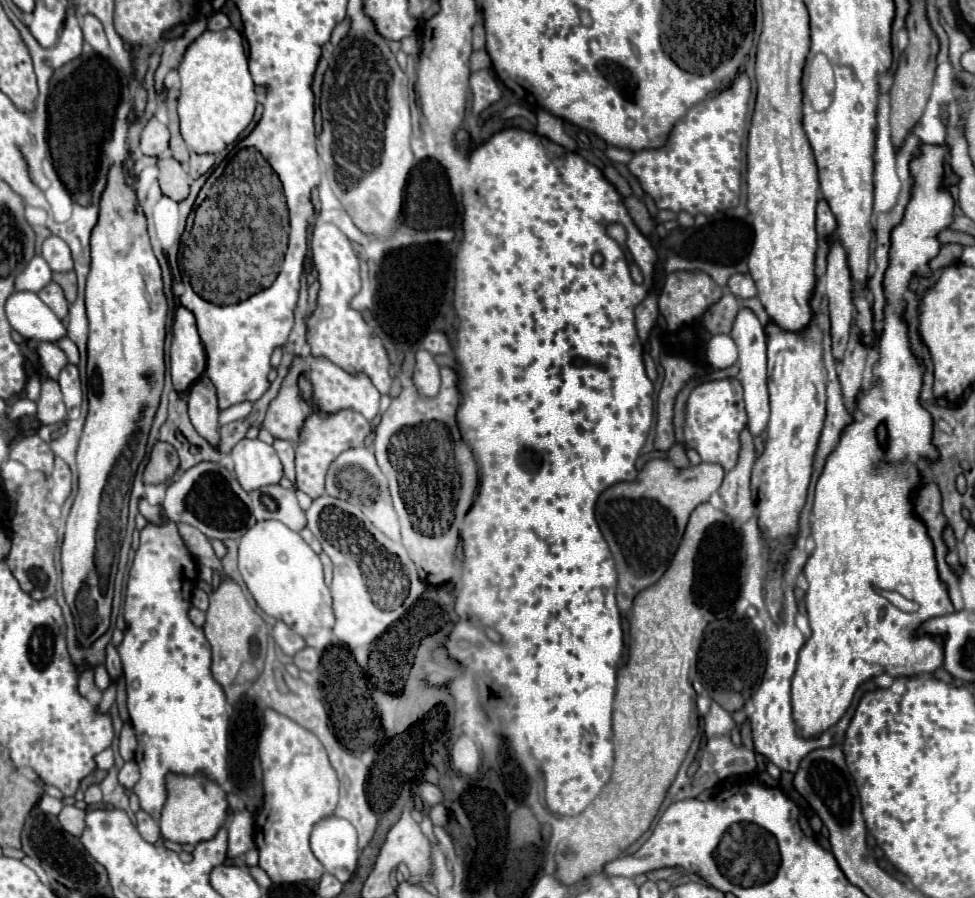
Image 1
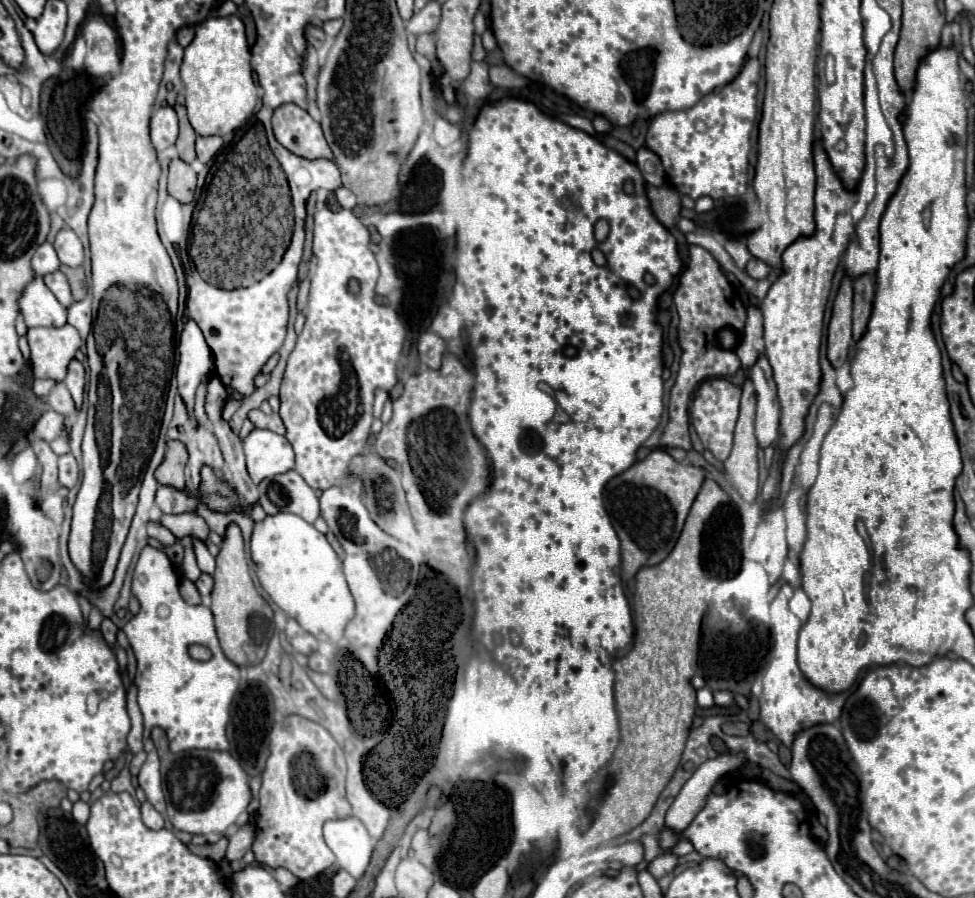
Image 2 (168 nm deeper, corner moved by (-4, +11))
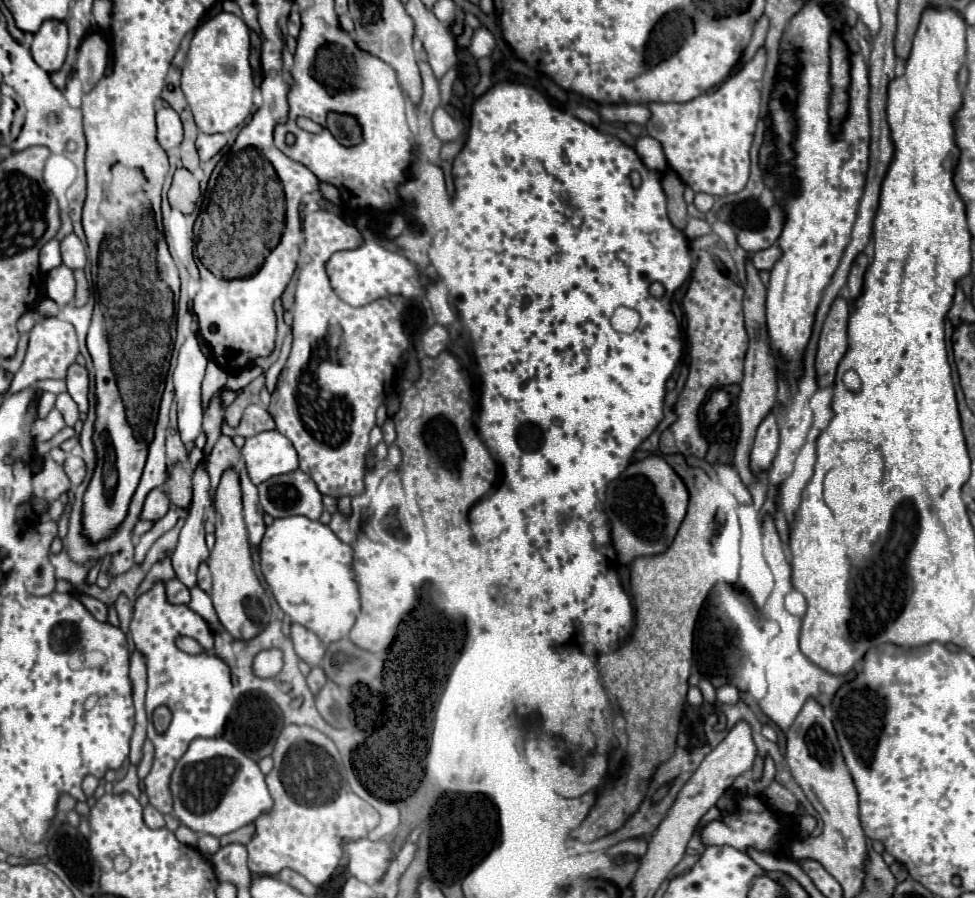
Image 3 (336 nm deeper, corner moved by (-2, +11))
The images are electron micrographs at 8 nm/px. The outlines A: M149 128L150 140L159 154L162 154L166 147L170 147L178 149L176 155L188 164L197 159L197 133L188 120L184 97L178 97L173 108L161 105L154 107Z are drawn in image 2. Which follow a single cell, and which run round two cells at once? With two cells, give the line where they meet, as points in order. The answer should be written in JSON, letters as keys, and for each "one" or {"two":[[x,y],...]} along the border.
{"A":{"two":[[173,107],[178,120],[178,133],[173,147]]}}

